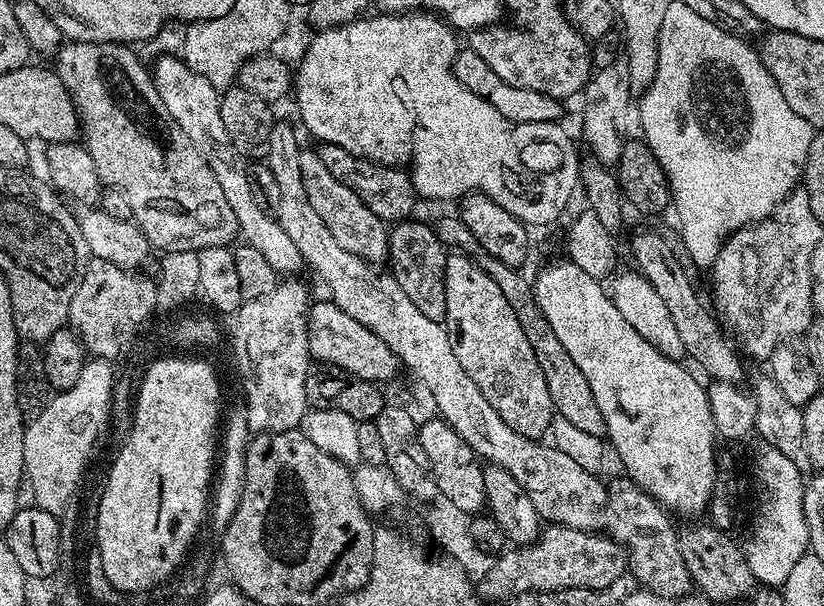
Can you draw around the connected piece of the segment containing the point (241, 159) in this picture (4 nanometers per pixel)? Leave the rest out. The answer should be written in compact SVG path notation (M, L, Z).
M179 55L156 58L150 71L154 86L158 90L158 98L162 98L166 110L170 110L170 118L174 118L178 126L182 126L186 138L194 142L194 150L198 150L198 154L206 158L206 166L214 170L214 179L218 181L222 194L226 194L226 202L230 210L234 210L239 235L244 236L243 239L251 248L264 255L266 262L274 266L277 274L299 273L296 271L299 268L303 269L305 262L302 254L298 254L298 246L294 246L294 241L286 235L286 230L282 230L280 221L275 215L258 206L258 201L254 198L254 190L250 190L249 161L238 150L238 146L230 142L226 122L222 122L221 89L206 82L202 74L194 74L194 70L190 70L190 66L186 66L186 62Z

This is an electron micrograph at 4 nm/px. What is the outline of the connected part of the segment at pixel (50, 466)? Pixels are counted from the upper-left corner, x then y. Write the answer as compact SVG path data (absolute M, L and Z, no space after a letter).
M92 364L78 374L78 382L65 392L56 392L47 401L38 418L27 421L24 429L24 480L32 491L31 503L35 507L51 512L64 504L65 497L72 492L72 485L80 474L97 429L104 423L105 408L108 408L108 389L111 372L107 365Z

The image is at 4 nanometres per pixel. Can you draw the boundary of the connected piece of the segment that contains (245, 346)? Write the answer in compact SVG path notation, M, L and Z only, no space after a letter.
M288 278L285 282L277 283L275 290L265 296L259 296L253 300L245 299L244 303L240 305L240 309L234 313L234 320L236 320L236 340L234 346L239 351L240 366L238 372L244 375L244 388L248 404L248 424L249 430L252 434L259 434L262 432L290 432L299 429L304 423L305 416L310 411L308 402L308 395L306 394L306 382L308 381L308 374L310 371L310 357L308 355L308 309L310 307L310 299L308 300L308 288L302 281L296 280L300 278Z

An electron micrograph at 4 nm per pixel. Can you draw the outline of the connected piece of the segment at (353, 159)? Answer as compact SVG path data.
M320 144L318 151L326 170L330 170L330 174L334 174L342 186L350 186L350 190L354 190L354 194L358 194L358 198L362 198L362 202L366 202L366 206L370 206L370 210L374 210L380 220L399 222L415 213L412 211L418 203L416 187L412 184L411 175L403 167L376 164L333 144Z

